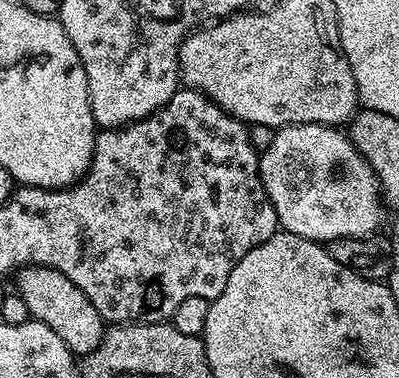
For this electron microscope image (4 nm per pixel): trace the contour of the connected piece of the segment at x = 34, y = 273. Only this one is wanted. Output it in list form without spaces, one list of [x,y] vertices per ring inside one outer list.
[[[26,268],[17,278],[16,292],[24,304],[28,304],[33,321],[48,324],[48,328],[52,328],[52,332],[56,332],[56,336],[60,336],[60,340],[64,340],[66,347],[76,356],[91,354],[98,347],[104,333],[104,319],[100,312],[96,312],[92,300],[88,300],[88,296],[84,296],[84,292],[80,292],[66,274],[49,268]]]

